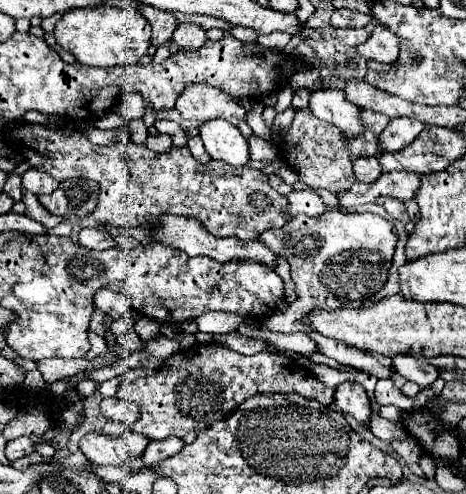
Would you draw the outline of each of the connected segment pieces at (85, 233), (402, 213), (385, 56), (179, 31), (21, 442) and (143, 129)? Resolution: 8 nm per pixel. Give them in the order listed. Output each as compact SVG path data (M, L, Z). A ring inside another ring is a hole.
M86 227L78 233L78 245L86 247L86 249L106 249L106 247L114 247L116 241L106 231Z
M384 197L384 209L390 213L390 217L392 219L396 219L396 221L402 221L402 223L408 223L410 221L410 217L408 217L408 213L406 213L406 207L404 207L404 203L402 201L398 201L398 199L392 199L392 197Z
M376 27L370 39L356 47L358 55L364 59L374 59L380 63L392 63L398 59L400 53L400 39L388 27Z
M180 23L172 33L172 43L180 49L198 49L206 43L206 31L194 23Z
M30 437L12 439L12 441L8 441L8 445L6 445L6 457L8 457L10 463L12 463L14 459L18 459L18 457L30 455L32 451L34 451L34 441L32 441Z
M133 120L130 122L130 126L132 129L132 142L136 144L145 144L149 132L143 120Z

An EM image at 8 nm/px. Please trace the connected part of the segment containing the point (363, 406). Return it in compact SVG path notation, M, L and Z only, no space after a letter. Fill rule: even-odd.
M340 383L334 395L334 405L338 407L340 413L352 415L358 423L368 425L370 415L372 415L372 405L370 399L360 383Z

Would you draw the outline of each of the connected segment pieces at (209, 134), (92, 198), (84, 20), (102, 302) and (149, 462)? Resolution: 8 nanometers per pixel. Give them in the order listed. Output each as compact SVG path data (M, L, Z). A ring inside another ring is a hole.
M210 119L198 127L200 139L212 159L226 161L234 167L242 167L250 161L248 141L242 137L238 127L224 119Z
M68 179L50 195L38 195L40 203L60 217L84 217L94 211L98 201L98 183L86 179Z
M86 7L64 13L54 27L54 37L56 43L70 51L82 65L136 65L150 47L150 23L132 7Z
M100 289L94 295L94 305L112 319L120 319L120 317L128 315L128 311L132 309L130 299L124 299L124 295L120 295L116 291L108 291L108 289Z
M168 437L164 441L150 441L150 445L142 455L144 467L156 467L160 461L176 455L182 447L184 447L182 439L176 439L176 437Z

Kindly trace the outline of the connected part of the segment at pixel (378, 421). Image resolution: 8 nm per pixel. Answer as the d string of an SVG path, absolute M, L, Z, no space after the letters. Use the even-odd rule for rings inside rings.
M372 415L370 431L372 431L378 439L382 439L382 441L386 441L386 443L390 443L392 437L402 437L402 435L406 435L406 431L404 431L402 425L394 423L394 421L390 421L390 419L382 419L380 415L376 415L376 417Z

